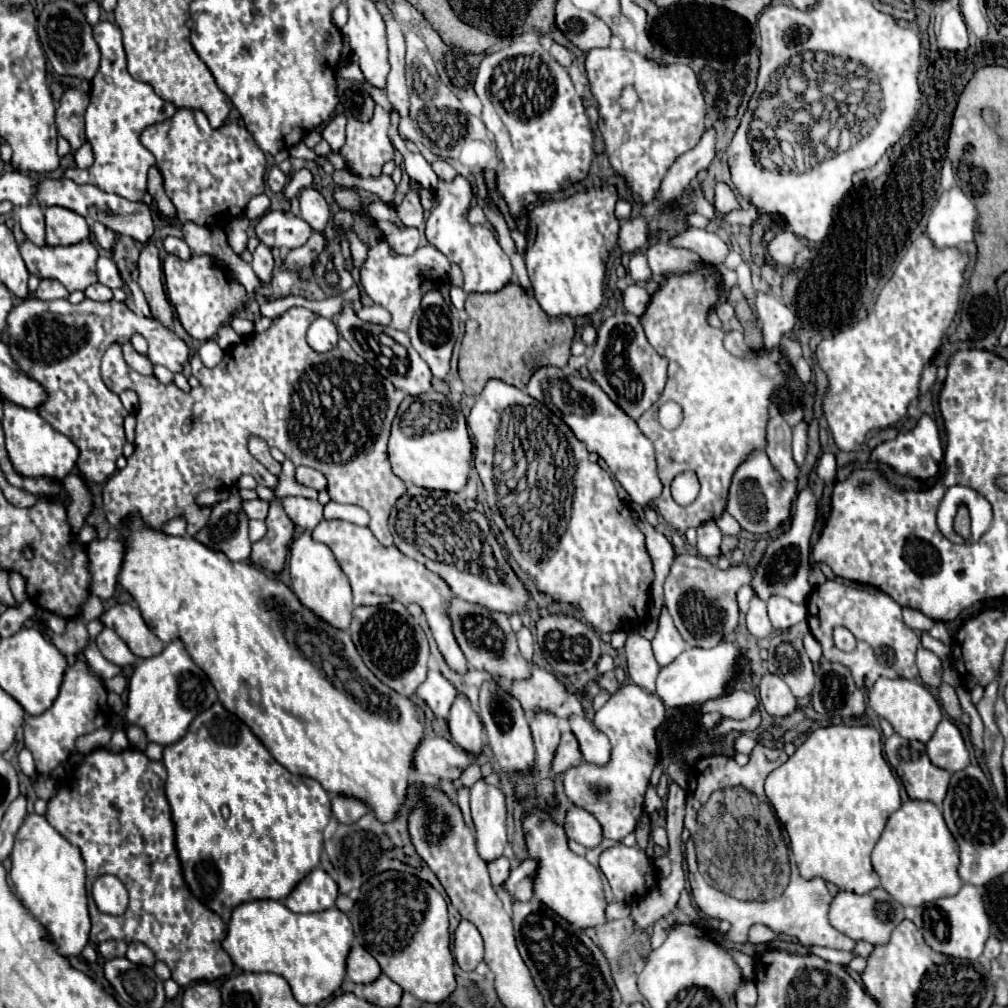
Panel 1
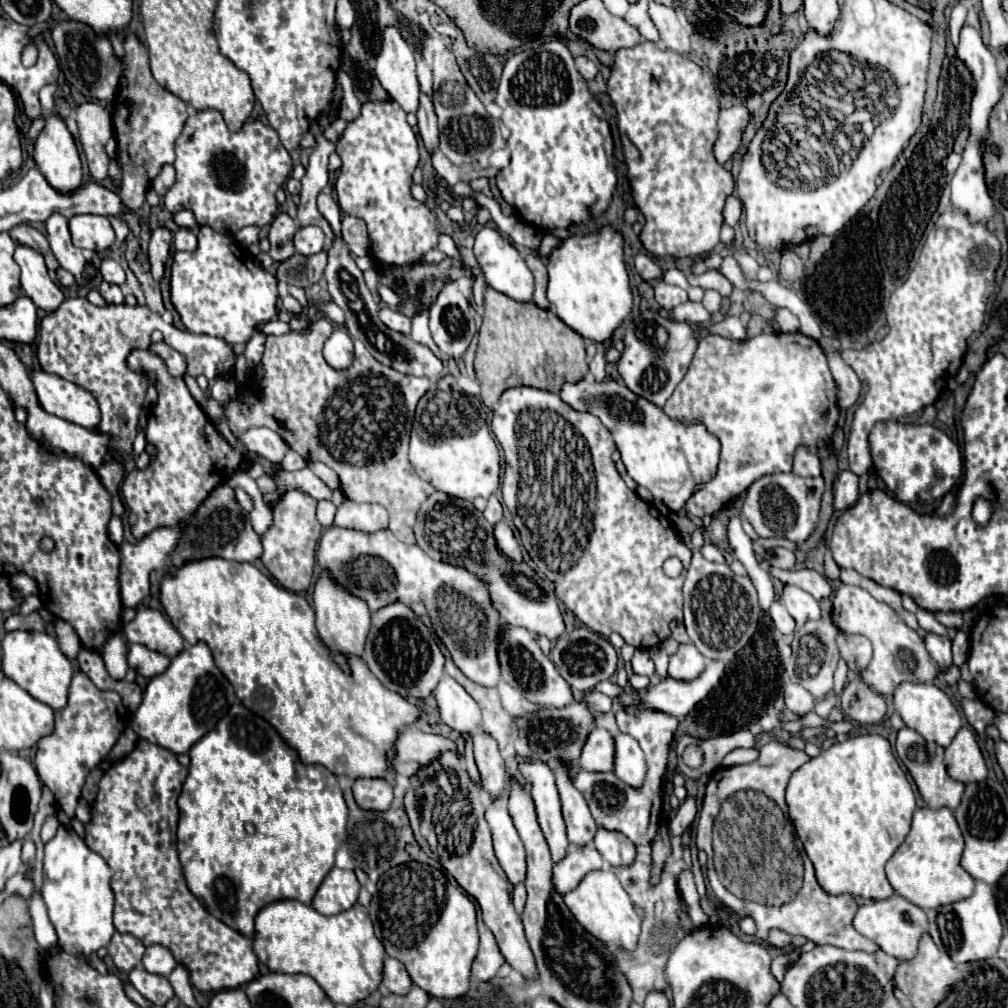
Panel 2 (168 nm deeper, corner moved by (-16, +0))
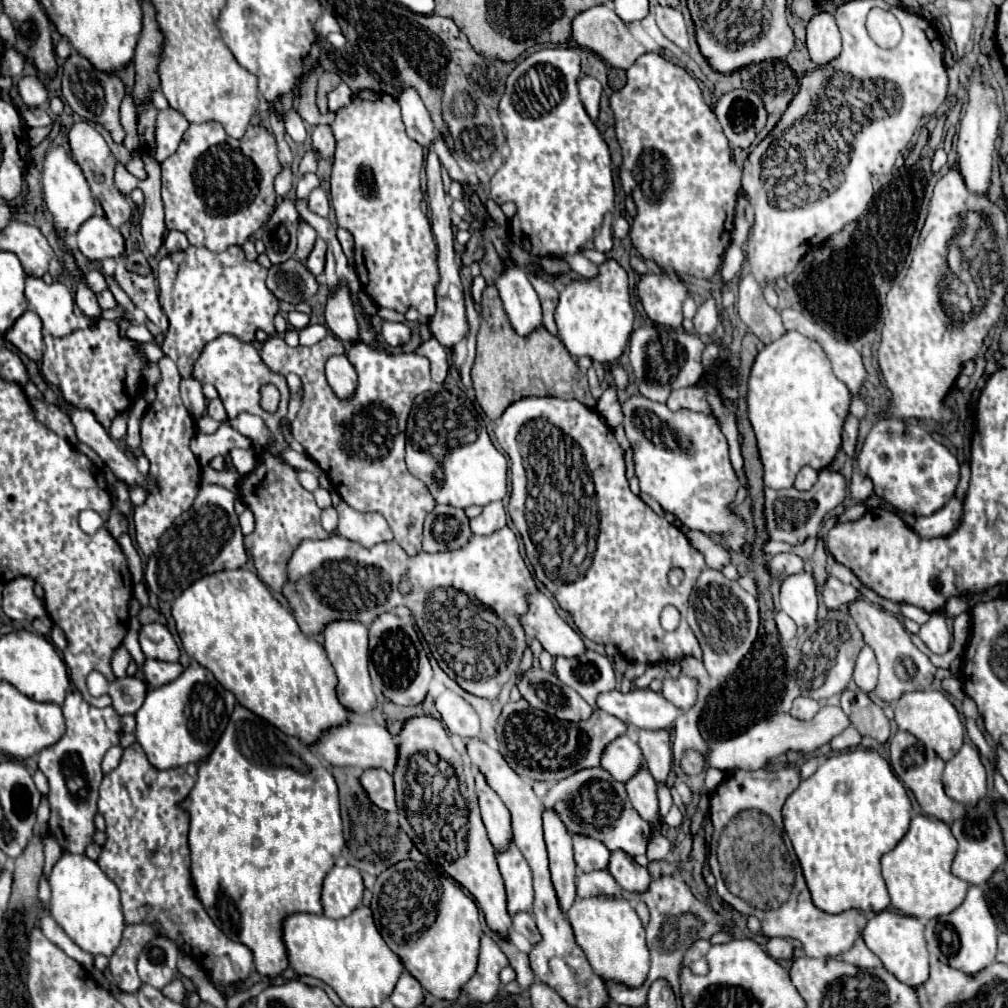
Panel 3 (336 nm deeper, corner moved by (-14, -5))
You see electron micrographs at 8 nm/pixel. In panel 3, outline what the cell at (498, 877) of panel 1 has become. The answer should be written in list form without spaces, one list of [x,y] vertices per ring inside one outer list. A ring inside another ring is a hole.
[[[518,913],[518,915],[512,917],[512,923],[514,923],[514,929],[516,929],[518,933],[522,933],[522,935],[530,941],[530,945],[536,945],[536,943],[542,941],[542,935],[540,935],[540,931],[538,931],[536,921],[534,921],[532,915]]]

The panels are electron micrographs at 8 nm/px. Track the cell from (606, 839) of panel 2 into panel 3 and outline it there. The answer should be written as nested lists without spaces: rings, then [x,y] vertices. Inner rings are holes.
[[[614,851],[608,871],[612,873],[612,877],[618,881],[618,885],[622,889],[632,891],[632,893],[648,891],[650,873],[648,873],[648,869],[640,871],[640,867],[634,863],[634,859],[630,859],[630,855],[622,855],[622,851]]]

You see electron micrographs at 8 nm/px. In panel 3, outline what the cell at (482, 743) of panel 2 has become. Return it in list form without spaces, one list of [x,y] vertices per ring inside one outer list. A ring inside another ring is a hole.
[[[476,773],[476,793],[480,799],[482,821],[488,831],[488,839],[496,853],[502,853],[512,843],[512,825],[510,825],[510,811],[502,803],[502,799],[488,787],[482,773]]]

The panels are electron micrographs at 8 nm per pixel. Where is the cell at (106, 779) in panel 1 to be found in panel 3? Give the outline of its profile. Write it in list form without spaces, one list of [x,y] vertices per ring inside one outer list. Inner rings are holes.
[[[138,743],[126,747],[120,765],[106,773],[100,785],[98,811],[106,819],[108,839],[98,865],[120,889],[126,923],[158,923],[162,935],[174,939],[182,951],[198,959],[210,971],[214,983],[232,985],[246,979],[254,967],[252,951],[242,943],[230,941],[214,925],[192,885],[188,849],[190,815],[182,807],[192,787],[194,779],[186,769],[158,771],[150,767]]]

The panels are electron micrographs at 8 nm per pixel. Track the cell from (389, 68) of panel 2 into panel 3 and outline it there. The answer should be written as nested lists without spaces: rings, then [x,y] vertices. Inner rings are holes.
[[[408,87],[400,93],[398,103],[402,107],[402,121],[406,125],[408,137],[426,149],[432,147],[432,143],[436,141],[438,135],[436,135],[434,123],[430,119],[428,109],[424,107],[420,95],[412,87]]]

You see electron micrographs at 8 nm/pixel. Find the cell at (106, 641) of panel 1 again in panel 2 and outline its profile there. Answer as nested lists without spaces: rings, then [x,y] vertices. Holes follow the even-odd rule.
[[[128,642],[128,666],[134,668],[138,674],[152,678],[152,674],[160,674],[160,670],[164,670],[168,662],[170,662],[168,656],[148,650],[146,646]]]

